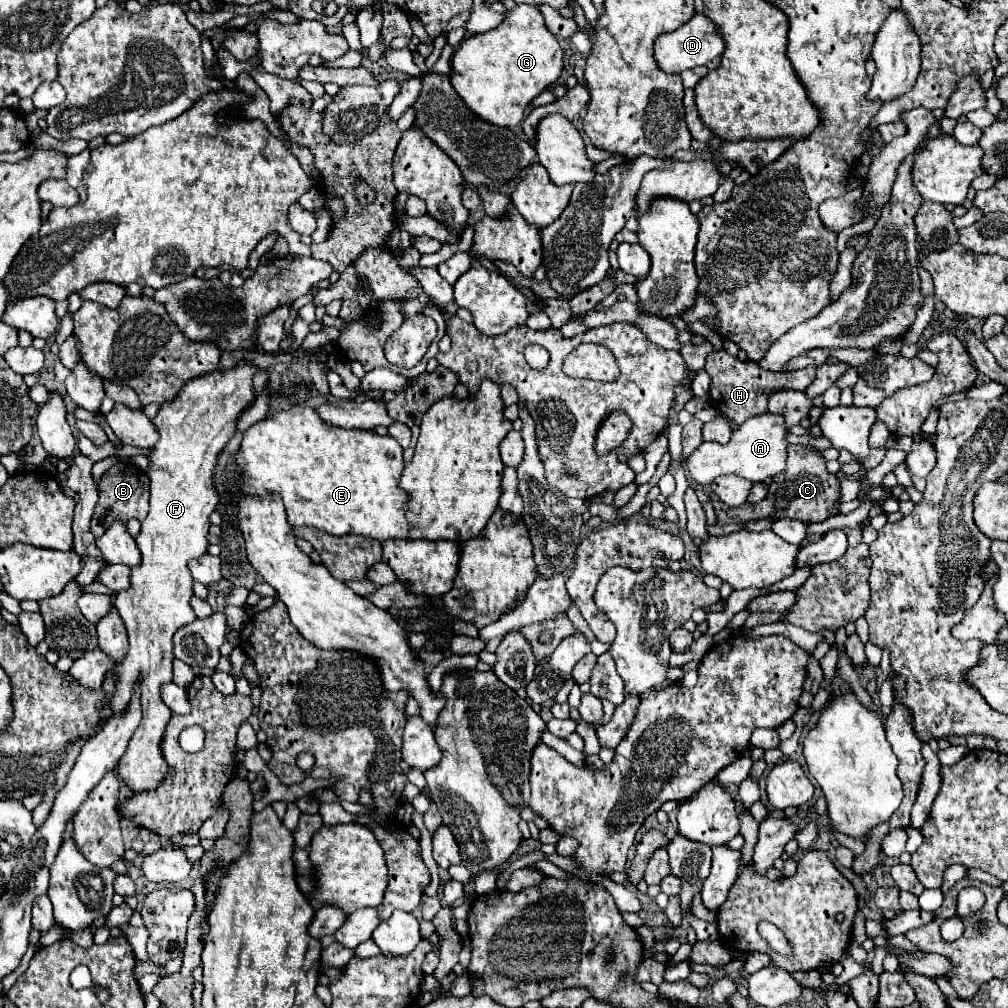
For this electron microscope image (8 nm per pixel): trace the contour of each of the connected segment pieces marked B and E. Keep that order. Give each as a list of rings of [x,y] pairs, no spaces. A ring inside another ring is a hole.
[[[128,462],[112,464],[110,470],[106,470],[98,482],[98,504],[94,506],[94,520],[90,522],[90,530],[94,532],[94,536],[102,536],[102,532],[106,532],[106,528],[114,520],[128,522],[130,518],[138,518],[142,522],[148,512],[148,484],[150,484],[148,476],[138,468],[134,468],[132,464]]]
[[[292,408],[288,412],[278,412],[272,414],[272,418],[266,418],[258,424],[254,424],[252,428],[248,428],[243,434],[240,450],[235,455],[236,464],[240,464],[242,470],[242,484],[240,484],[240,492],[246,494],[266,494],[266,492],[278,492],[284,498],[284,506],[286,506],[286,514],[288,514],[288,522],[292,526],[312,526],[318,530],[324,530],[326,534],[332,536],[342,536],[342,534],[362,534],[362,536],[370,536],[376,540],[388,540],[388,538],[408,538],[410,532],[410,524],[406,522],[404,516],[404,508],[408,504],[408,494],[398,486],[400,482],[400,474],[404,470],[404,458],[402,458],[402,446],[392,438],[392,436],[378,436],[370,430],[344,430],[344,428],[336,428],[336,426],[328,426],[324,424],[316,410],[312,408]]]

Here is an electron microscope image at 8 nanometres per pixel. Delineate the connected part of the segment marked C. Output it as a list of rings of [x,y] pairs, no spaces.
[[[790,446],[788,448],[788,466],[786,472],[774,476],[768,488],[768,496],[756,504],[742,504],[738,508],[730,508],[718,500],[718,522],[748,522],[760,518],[794,518],[802,522],[822,522],[832,514],[838,514],[836,498],[840,494],[840,486],[834,474],[826,470],[826,458],[822,458],[816,450],[808,446]]]

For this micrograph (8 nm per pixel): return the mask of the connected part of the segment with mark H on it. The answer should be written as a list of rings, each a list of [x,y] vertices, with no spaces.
[[[726,350],[720,352],[710,352],[706,356],[706,366],[704,370],[710,374],[712,384],[710,384],[710,400],[712,406],[730,416],[734,422],[746,422],[752,416],[764,414],[766,412],[766,402],[770,392],[776,390],[804,390],[812,384],[816,378],[816,368],[804,368],[804,370],[794,370],[794,372],[766,372],[758,368],[754,362],[740,362],[738,358],[730,356]]]

